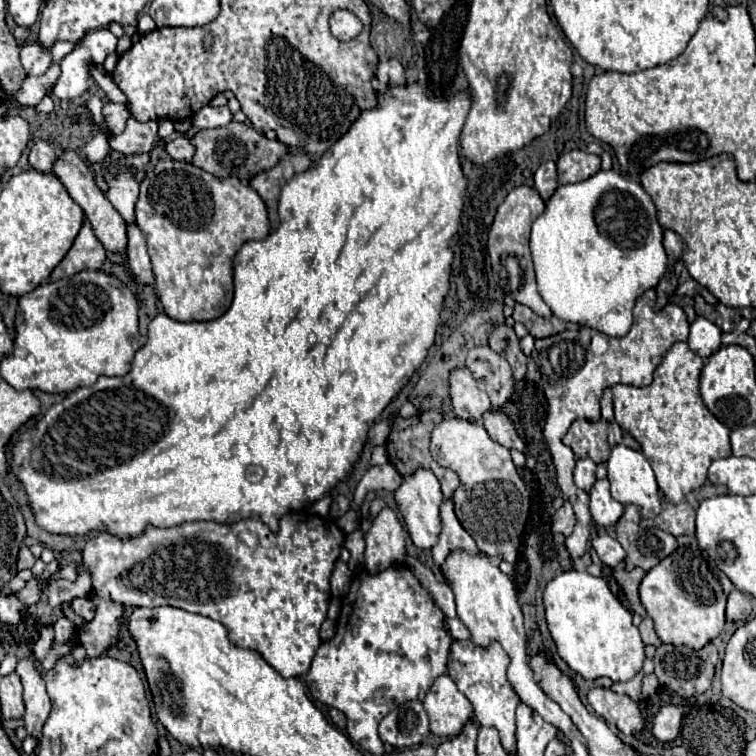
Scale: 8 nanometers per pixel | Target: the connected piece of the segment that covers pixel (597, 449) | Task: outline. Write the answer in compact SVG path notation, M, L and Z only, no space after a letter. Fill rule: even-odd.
M605 389L603 393L603 407L605 413L601 415L599 421L585 421L577 419L571 423L567 435L563 437L563 443L573 449L577 457L589 457L595 463L605 463L609 459L611 449L617 445L615 443L615 421L613 421L613 405L611 405L611 391Z

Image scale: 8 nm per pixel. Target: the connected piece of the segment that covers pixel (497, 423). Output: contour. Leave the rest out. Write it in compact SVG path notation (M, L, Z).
M503 411L485 413L485 415L483 415L483 425L485 425L489 437L491 437L495 443L499 443L499 445L503 445L503 447L507 447L507 449L523 451L525 445L523 445L521 437L517 435L513 423L507 419L507 415L505 415Z

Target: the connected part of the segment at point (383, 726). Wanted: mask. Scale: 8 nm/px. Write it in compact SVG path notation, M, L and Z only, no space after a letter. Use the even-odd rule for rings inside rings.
M407 701L379 723L379 737L397 749L419 745L429 737L429 719L421 701Z

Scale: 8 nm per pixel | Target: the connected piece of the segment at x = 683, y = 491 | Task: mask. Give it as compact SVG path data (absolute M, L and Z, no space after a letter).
M675 343L655 369L653 383L649 387L611 387L615 421L623 431L639 441L643 455L655 471L661 493L671 503L681 503L689 491L699 489L715 459L731 455L729 429L711 415L699 395L703 363L705 361L695 355L687 343Z

